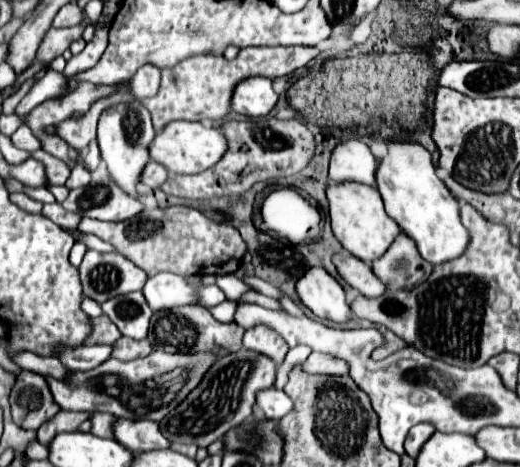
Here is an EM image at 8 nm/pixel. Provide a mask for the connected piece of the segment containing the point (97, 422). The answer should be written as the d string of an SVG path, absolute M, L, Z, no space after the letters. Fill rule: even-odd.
M93 411L91 413L91 433L97 435L97 437L109 437L109 439L113 439L113 431L111 431L111 423L113 421L115 421L115 415Z

